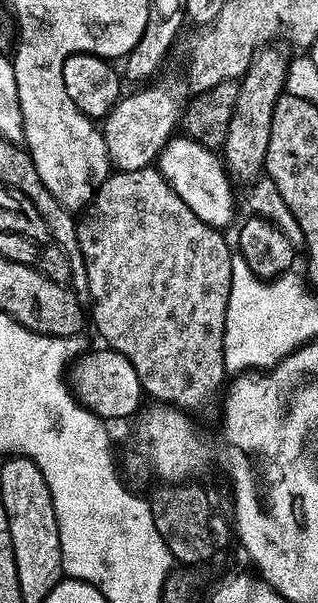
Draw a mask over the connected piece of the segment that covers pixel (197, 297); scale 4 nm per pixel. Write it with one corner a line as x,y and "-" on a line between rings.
154,166
135,172
115,171
106,179
104,186
99,188
93,202
90,203
90,207
85,209
78,226
80,250
84,254
84,262
88,270
88,282
90,283
92,324
98,327
98,332
102,335
103,342
106,343
103,345
109,351
118,352
124,358
128,358
128,362
132,362
132,367
136,370
142,383
142,391
149,399
151,396
151,401
165,404
187,414
206,412
217,400
219,403
228,384
224,334
228,322
228,302
232,298
232,262
236,256
232,251
231,241
229,244
222,236
225,235
219,229
200,222
200,218
196,218
196,214
192,214
192,210
186,205
184,198
180,198
180,194
176,194
176,190
172,190
170,183

